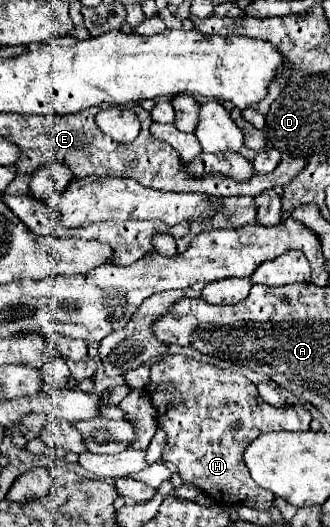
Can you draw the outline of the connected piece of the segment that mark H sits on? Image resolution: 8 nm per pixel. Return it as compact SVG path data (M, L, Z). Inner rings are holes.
M164 356L160 362L152 366L152 376L150 384L146 386L146 392L150 394L150 400L158 412L158 424L166 430L168 434L168 444L162 452L162 458L166 462L172 462L178 466L178 472L184 482L196 484L202 492L206 492L212 500L222 502L222 504L244 504L244 506L256 506L258 510L266 510L272 506L274 494L258 488L254 480L248 474L248 468L244 466L242 454L246 446L256 440L260 434L266 432L306 432L310 428L310 412L302 406L286 406L286 408L274 408L266 404L258 390L256 384L244 378L238 372L222 370L218 366L198 362L190 356ZM234 422L242 422L240 430L232 430Z

